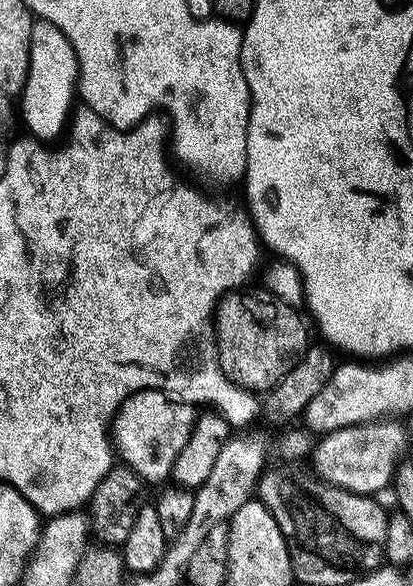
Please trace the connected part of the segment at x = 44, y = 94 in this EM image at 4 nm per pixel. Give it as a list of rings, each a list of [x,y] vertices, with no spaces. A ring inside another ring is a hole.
[[[42,20],[36,21],[33,30],[33,39],[30,41],[30,72],[29,72],[29,80],[26,82],[26,88],[23,90],[21,95],[21,101],[23,101],[23,106],[21,102],[21,116],[25,118],[25,122],[30,130],[28,130],[38,141],[42,142],[50,142],[49,140],[57,139],[63,132],[66,131],[68,124],[70,123],[70,119],[72,117],[75,104],[73,104],[75,98],[77,100],[78,93],[78,85],[79,85],[79,62],[76,60],[76,50],[73,49],[72,45],[69,44],[68,38],[65,36],[63,32],[59,28],[57,28],[51,22],[44,22]]]

